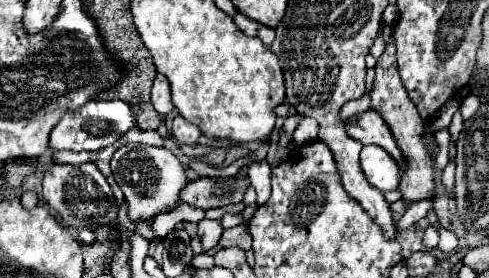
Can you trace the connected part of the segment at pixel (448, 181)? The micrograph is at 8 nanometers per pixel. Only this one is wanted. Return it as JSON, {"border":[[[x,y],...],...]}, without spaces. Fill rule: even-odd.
{"border":[[[450,161],[443,170],[442,184],[445,185],[446,191],[451,191],[455,182],[455,161]]]}

